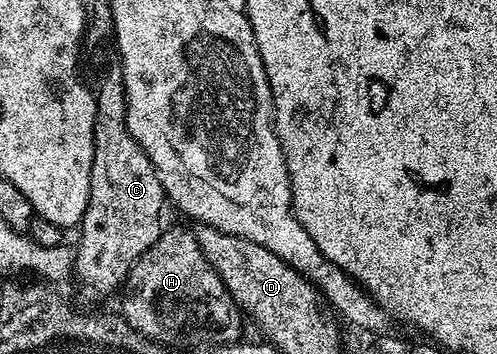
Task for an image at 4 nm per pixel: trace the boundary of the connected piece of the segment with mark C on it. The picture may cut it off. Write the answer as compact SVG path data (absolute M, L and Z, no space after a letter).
M120 64L113 66L101 77L101 82L95 85L97 106L95 107L95 131L93 132L93 162L91 163L91 191L87 211L79 226L81 243L75 251L75 265L81 268L86 281L93 281L100 285L100 289L109 289L120 281L125 269L133 257L142 257L159 239L163 232L161 225L161 208L167 205L167 198L163 187L159 183L159 175L147 159L143 147L135 143L131 131L127 131L127 99L125 98L125 84Z

